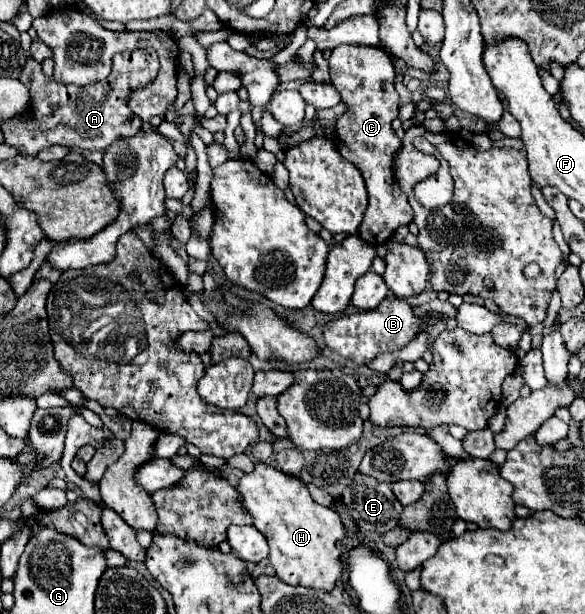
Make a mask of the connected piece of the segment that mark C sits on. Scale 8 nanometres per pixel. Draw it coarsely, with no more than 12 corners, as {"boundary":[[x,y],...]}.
{"boundary":[[342,44],[328,62],[348,106],[338,152],[362,172],[358,232],[386,244],[412,208],[392,172],[402,146],[396,72],[378,46]]}

